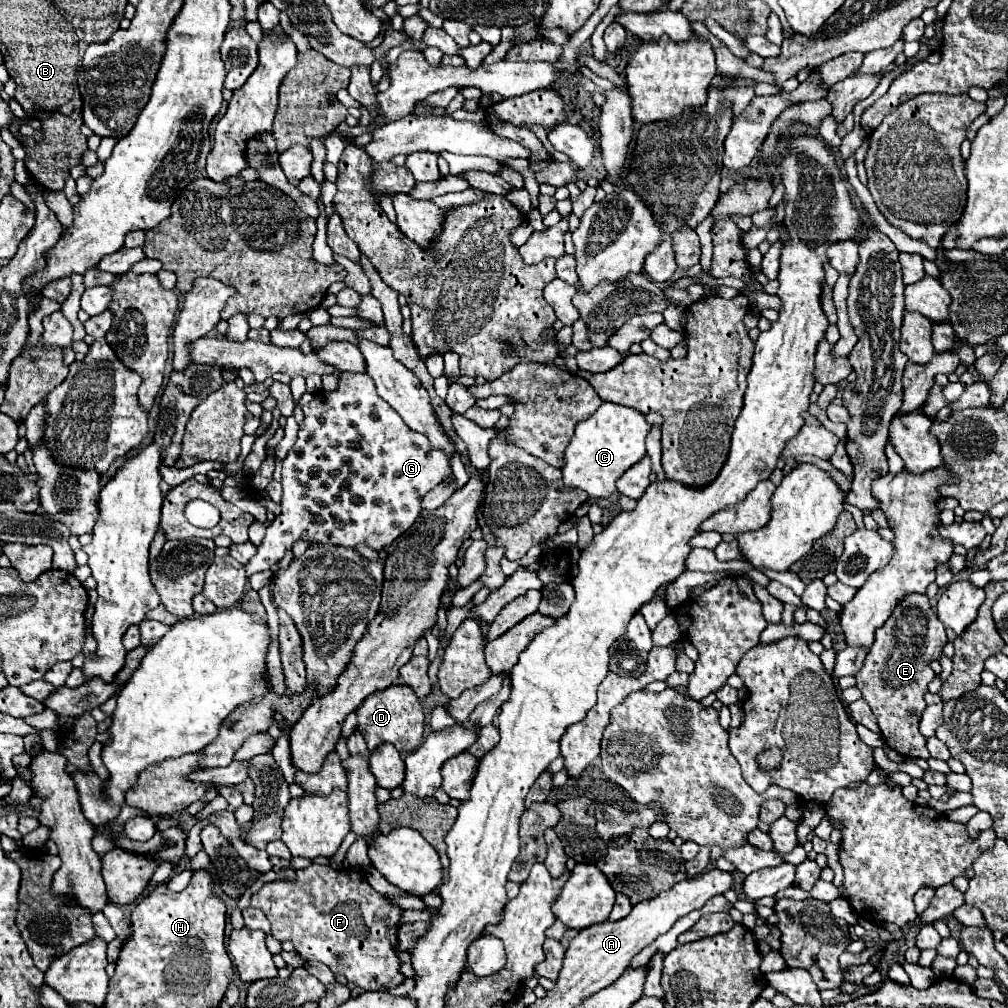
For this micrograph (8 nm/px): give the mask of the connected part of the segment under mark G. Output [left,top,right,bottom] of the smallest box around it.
[244,373,448,577]

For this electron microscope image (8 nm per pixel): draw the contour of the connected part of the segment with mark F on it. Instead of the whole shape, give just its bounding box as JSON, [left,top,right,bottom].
[250,865,404,991]

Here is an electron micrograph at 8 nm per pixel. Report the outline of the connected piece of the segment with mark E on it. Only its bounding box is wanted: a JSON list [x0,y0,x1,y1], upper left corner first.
[854,595,946,759]

